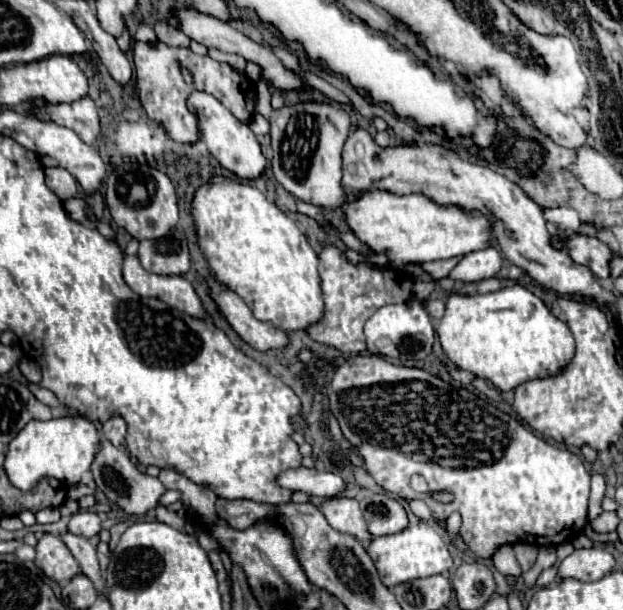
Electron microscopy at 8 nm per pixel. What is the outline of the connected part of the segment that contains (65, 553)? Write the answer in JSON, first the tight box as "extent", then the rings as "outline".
{"extent":[35,535,81,581],"outline":[[[43,535],[37,543],[37,557],[35,557],[35,565],[51,579],[55,581],[69,581],[71,577],[75,577],[81,569],[75,561],[75,557],[71,555],[71,551],[67,549],[67,545],[55,537],[55,535]]]}

